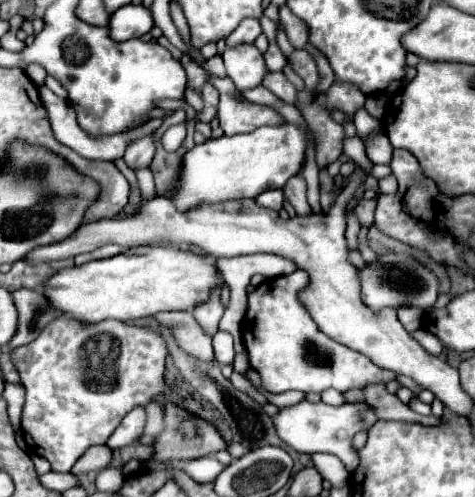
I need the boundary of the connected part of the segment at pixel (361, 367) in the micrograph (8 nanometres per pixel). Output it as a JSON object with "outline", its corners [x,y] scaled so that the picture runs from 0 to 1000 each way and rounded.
{"outline":[[[625,541],[613,553],[562,561],[524,590],[524,622],[512,638],[507,670],[528,742],[549,755],[554,779],[571,791],[600,791],[613,783],[638,791],[680,791],[684,783],[731,791],[739,783],[827,767],[832,755],[823,746],[785,734],[768,714],[701,686],[667,658],[629,598],[646,577],[651,553]]]}

